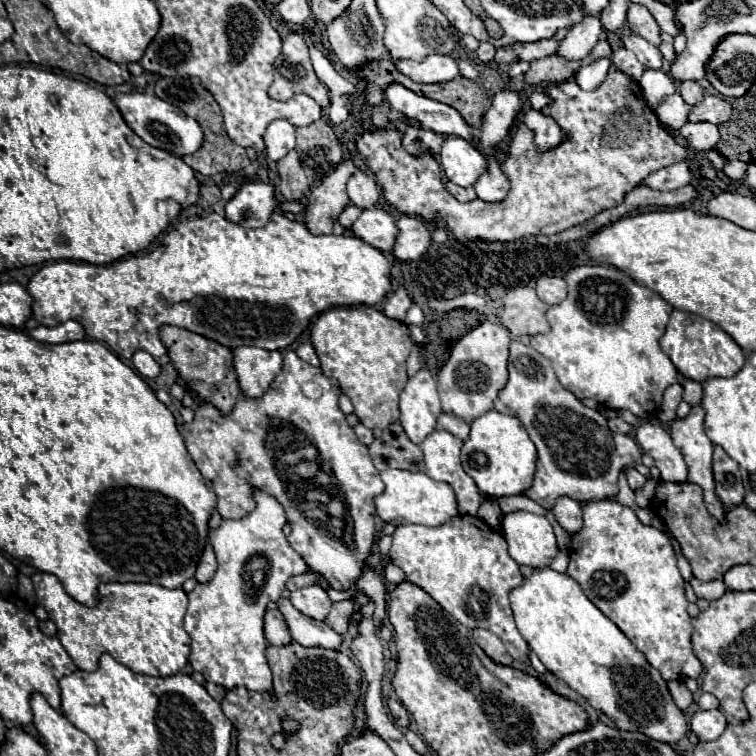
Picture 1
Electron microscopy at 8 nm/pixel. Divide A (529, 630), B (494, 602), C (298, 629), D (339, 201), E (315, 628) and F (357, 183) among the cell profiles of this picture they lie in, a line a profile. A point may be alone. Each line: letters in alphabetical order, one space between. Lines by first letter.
A
B
C E
D
F

